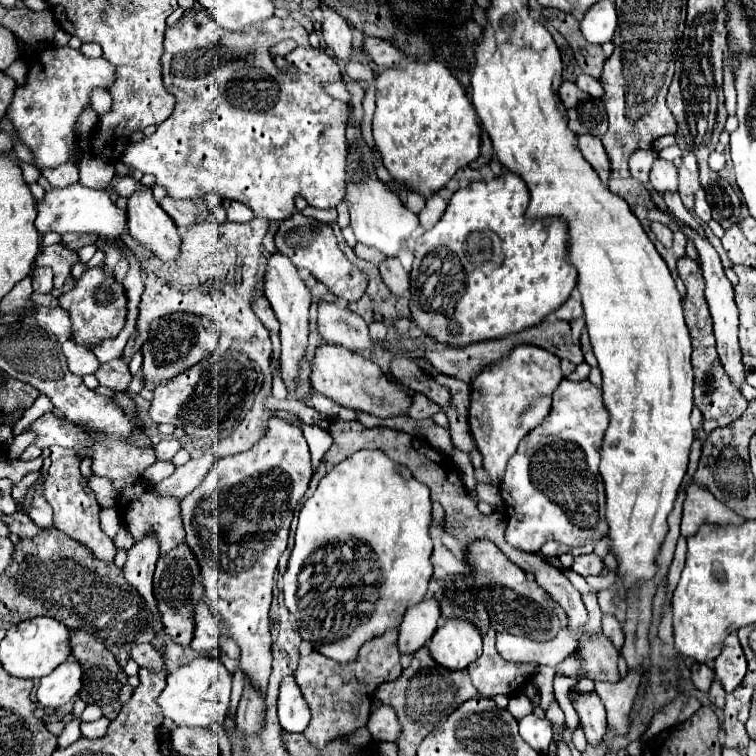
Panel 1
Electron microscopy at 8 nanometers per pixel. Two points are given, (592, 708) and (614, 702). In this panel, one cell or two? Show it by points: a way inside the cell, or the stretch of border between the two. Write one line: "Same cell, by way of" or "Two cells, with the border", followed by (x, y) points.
Two cells, with the border (595, 693), (601, 699), (601, 702), (604, 704), (608, 727)

